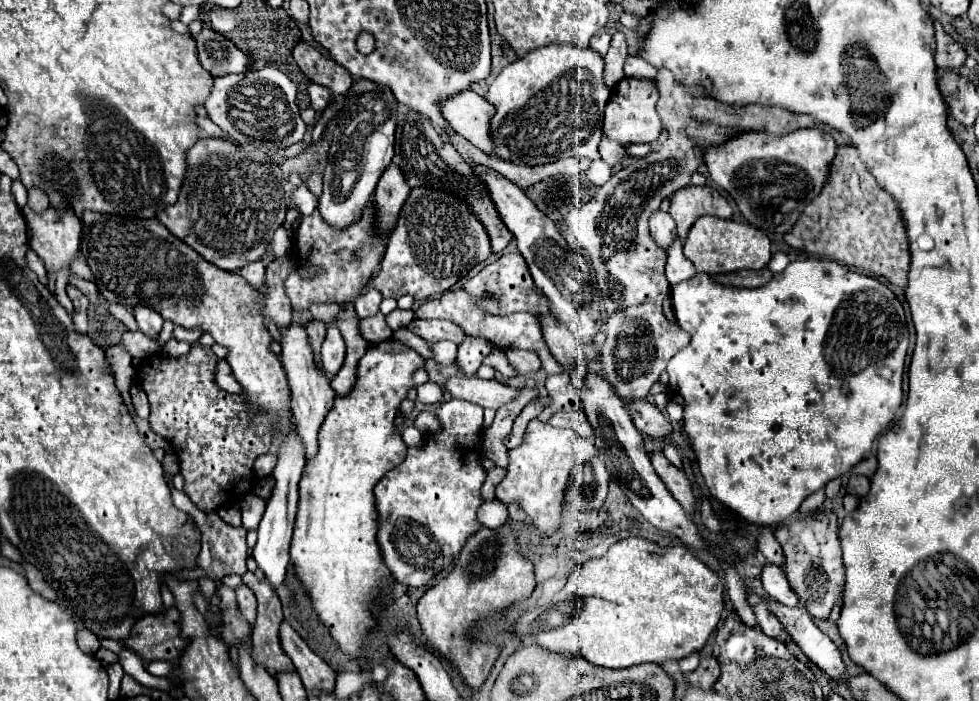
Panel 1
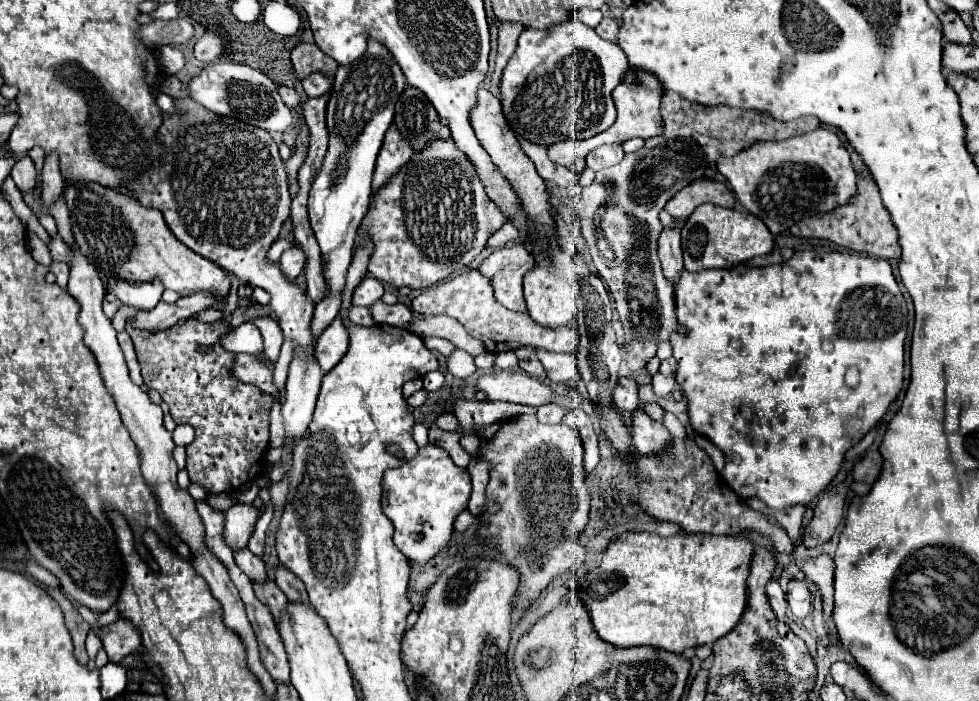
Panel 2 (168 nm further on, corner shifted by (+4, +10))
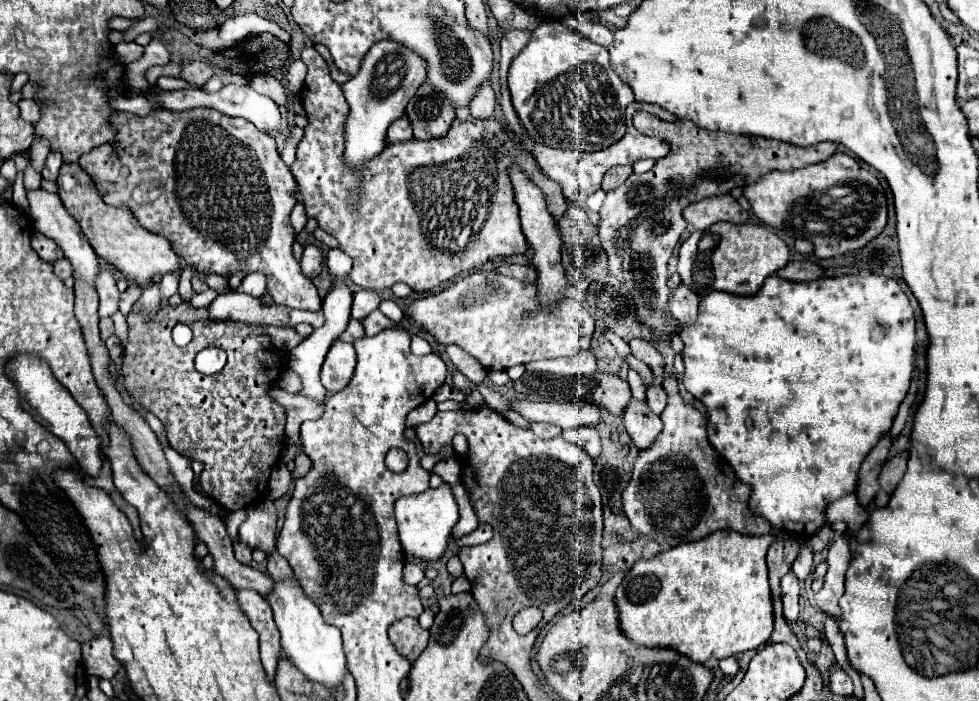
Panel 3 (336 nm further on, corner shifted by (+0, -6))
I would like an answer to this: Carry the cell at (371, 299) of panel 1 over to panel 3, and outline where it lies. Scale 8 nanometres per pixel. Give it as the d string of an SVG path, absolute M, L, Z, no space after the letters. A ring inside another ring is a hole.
M357 290L353 294L353 308L351 308L351 318L355 320L365 320L373 310L377 310L381 304L381 296L373 290Z

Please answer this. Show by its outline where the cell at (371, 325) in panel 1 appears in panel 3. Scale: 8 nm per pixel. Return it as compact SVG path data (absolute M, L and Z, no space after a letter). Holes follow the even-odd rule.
M351 320L347 330L343 332L343 336L339 336L339 340L343 340L343 342L355 342L357 338L363 338L363 336L365 336L363 324L359 320Z

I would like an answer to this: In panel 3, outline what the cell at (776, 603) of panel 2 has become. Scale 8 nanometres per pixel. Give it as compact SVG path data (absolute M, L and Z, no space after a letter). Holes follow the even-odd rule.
M793 572L781 578L781 602L783 602L783 616L787 622L795 622L799 618L799 580Z

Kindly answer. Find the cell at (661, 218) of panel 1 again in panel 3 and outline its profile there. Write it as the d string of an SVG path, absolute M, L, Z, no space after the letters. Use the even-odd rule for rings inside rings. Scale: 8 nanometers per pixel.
M681 282L675 288L673 298L669 300L669 312L679 320L679 324L691 324L691 320L695 320L697 316L697 304L699 304L697 292Z

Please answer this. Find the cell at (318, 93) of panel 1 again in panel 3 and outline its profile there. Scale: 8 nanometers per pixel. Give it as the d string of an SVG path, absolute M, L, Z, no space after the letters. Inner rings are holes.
M307 46L303 52L301 52L301 60L307 64L307 78L305 78L305 86L301 90L301 102L303 102L303 108L307 110L309 114L309 124L307 128L304 128L304 136L297 146L297 160L293 162L291 166L291 172L295 176L295 180L299 182L299 188L301 188L301 194L303 194L303 204L305 204L305 210L307 210L307 216L315 216L319 226L323 228L327 234L335 236L339 246L353 258L353 268L351 268L351 280L361 286L361 288L367 288L367 290L385 290L385 288L391 288L393 284L397 282L403 282L407 284L411 290L415 292L437 292L445 282L457 278L461 272L467 272L467 270L473 270L473 268L479 268L483 266L485 262L489 262L491 258L495 256L515 256L515 254L523 254L527 250L527 240L519 228L519 208L513 200L513 188L511 188L511 182L509 182L509 176L507 176L507 168L511 166L511 162L519 162L519 166L523 170L527 170L527 174L535 180L535 184L539 184L539 188L543 190L543 194L547 196L547 206L551 208L551 214L555 216L555 220L559 216L563 216L567 212L567 202L565 198L561 196L561 188L559 184L555 184L553 180L549 180L547 176L543 176L539 170L537 170L537 164L533 160L533 156L529 156L521 144L517 144L515 140L511 140L503 126L497 122L497 120L467 120L463 124L459 124L457 120L453 122L451 130L447 136L439 138L439 140L429 140L429 142L419 142L419 140L411 140L411 144L395 144L395 146L389 146L381 152L381 156L377 156L371 164L367 164L367 180L363 184L363 200L359 202L359 216L351 216L345 208L345 202L347 202L347 192L351 190L351 184L355 184L355 180L351 180L351 172L347 172L347 168L343 168L343 116L347 116L347 102L345 102L345 96L339 88L337 82L331 80L329 76L329 66L325 64L325 60L317 54L317 50L313 46Z

